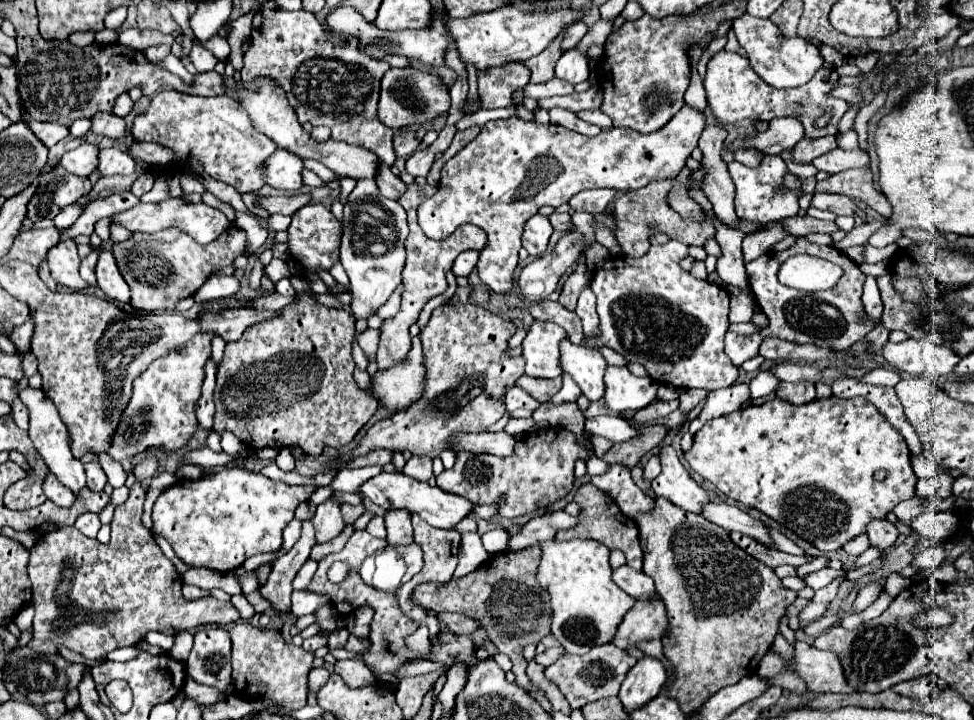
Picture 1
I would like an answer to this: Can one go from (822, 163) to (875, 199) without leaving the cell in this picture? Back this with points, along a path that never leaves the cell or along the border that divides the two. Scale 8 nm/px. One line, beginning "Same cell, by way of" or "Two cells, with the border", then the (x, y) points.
Two cells, with the border (831, 174), (836, 174), (840, 172)

